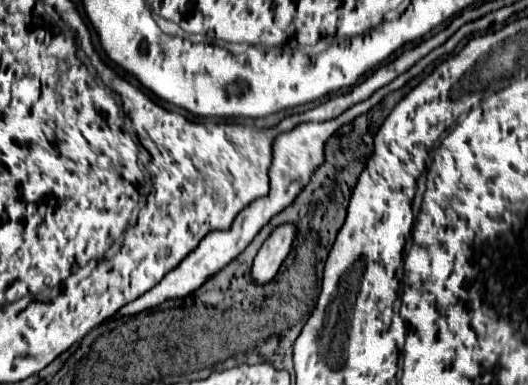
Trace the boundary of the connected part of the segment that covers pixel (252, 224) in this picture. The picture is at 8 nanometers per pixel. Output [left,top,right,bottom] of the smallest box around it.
[119,23,473,315]

